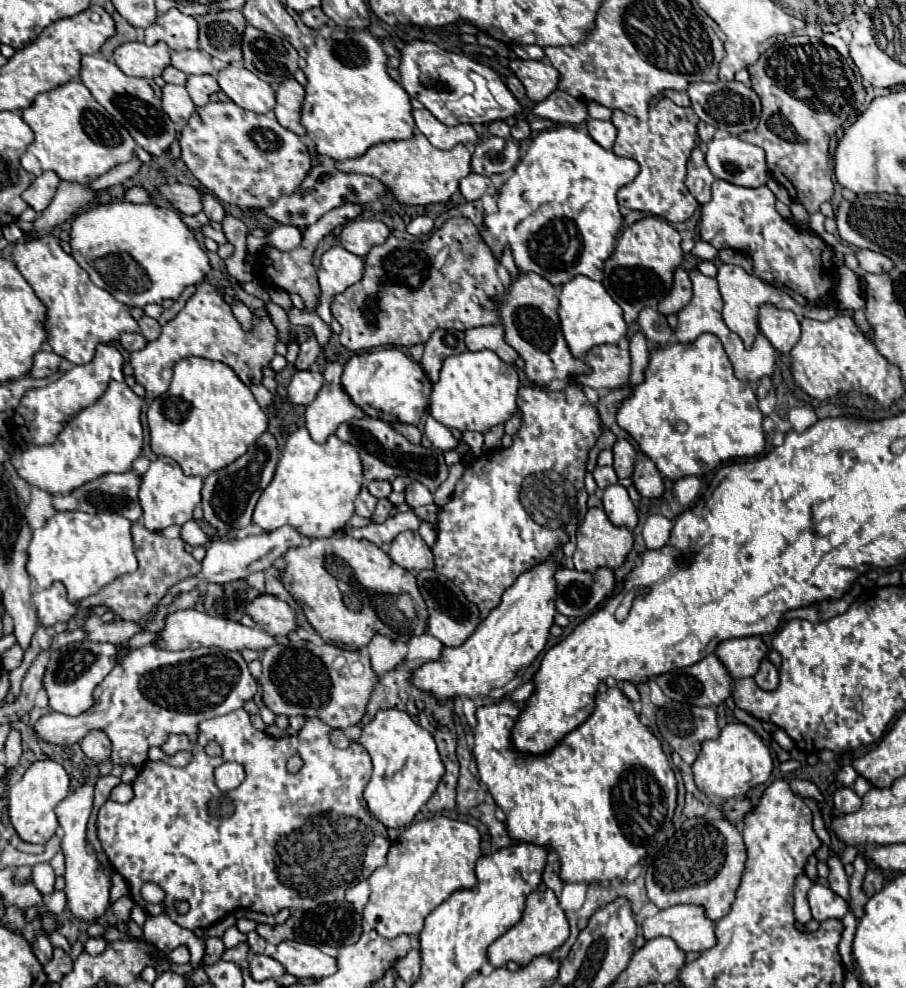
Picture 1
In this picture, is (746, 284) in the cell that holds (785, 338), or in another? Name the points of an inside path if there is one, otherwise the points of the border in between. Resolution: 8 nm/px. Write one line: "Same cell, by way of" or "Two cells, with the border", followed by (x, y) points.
Two cells, with the border (759, 331), (758, 310), (765, 303), (772, 303), (776, 308), (791, 310), (791, 312), (796, 314), (801, 323)

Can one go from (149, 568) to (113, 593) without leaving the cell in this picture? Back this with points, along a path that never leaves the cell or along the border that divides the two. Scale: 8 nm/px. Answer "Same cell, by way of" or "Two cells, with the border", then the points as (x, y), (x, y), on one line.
Same cell, by way of (138, 587)

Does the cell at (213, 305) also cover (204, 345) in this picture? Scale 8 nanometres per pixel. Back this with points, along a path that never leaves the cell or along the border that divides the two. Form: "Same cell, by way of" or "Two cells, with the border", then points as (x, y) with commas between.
Same cell, by way of (201, 324)

